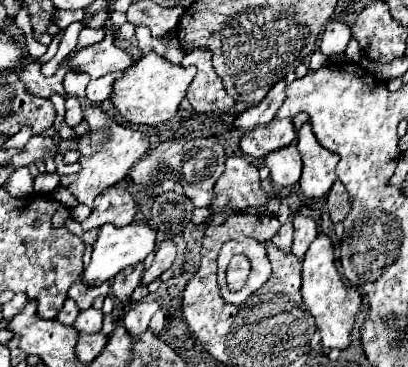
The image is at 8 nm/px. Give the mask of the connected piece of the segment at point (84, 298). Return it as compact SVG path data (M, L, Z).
M75 281L75 287L69 289L69 297L79 305L79 309L89 309L93 299L97 297L105 297L109 293L111 285L99 285L99 289L87 289L87 285L83 285L81 281Z

